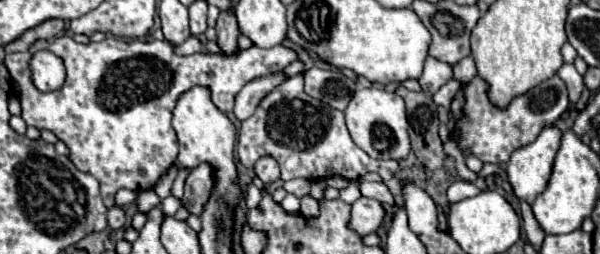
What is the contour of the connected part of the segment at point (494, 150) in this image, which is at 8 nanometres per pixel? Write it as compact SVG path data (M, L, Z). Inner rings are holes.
M554 75L548 81L540 83L538 87L534 87L532 91L516 97L508 109L498 109L488 101L486 95L486 81L480 77L474 77L474 81L470 81L466 85L466 107L464 107L464 117L456 123L456 127L460 129L462 135L462 151L464 153L472 153L476 155L480 161L484 163L496 163L496 165L506 165L510 155L532 143L538 133L544 127L554 125L554 121L568 109L570 101L568 101L568 91L564 81Z

